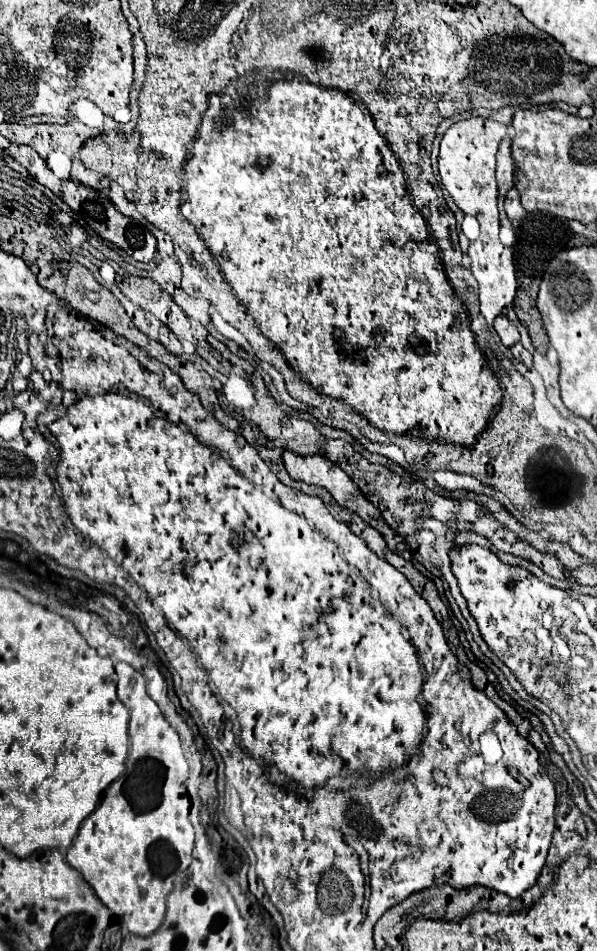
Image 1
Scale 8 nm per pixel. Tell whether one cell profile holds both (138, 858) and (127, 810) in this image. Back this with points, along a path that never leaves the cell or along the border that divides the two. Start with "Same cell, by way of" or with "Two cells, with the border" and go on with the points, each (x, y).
Same cell, by way of (137, 835)

